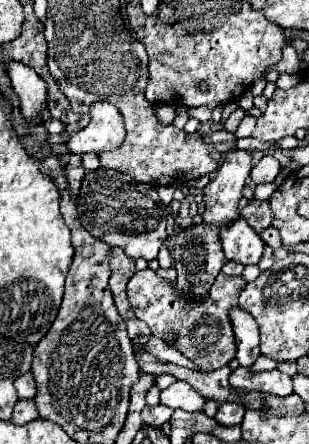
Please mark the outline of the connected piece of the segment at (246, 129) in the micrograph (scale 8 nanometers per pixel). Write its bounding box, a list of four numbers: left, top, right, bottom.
[234,115,256,137]

